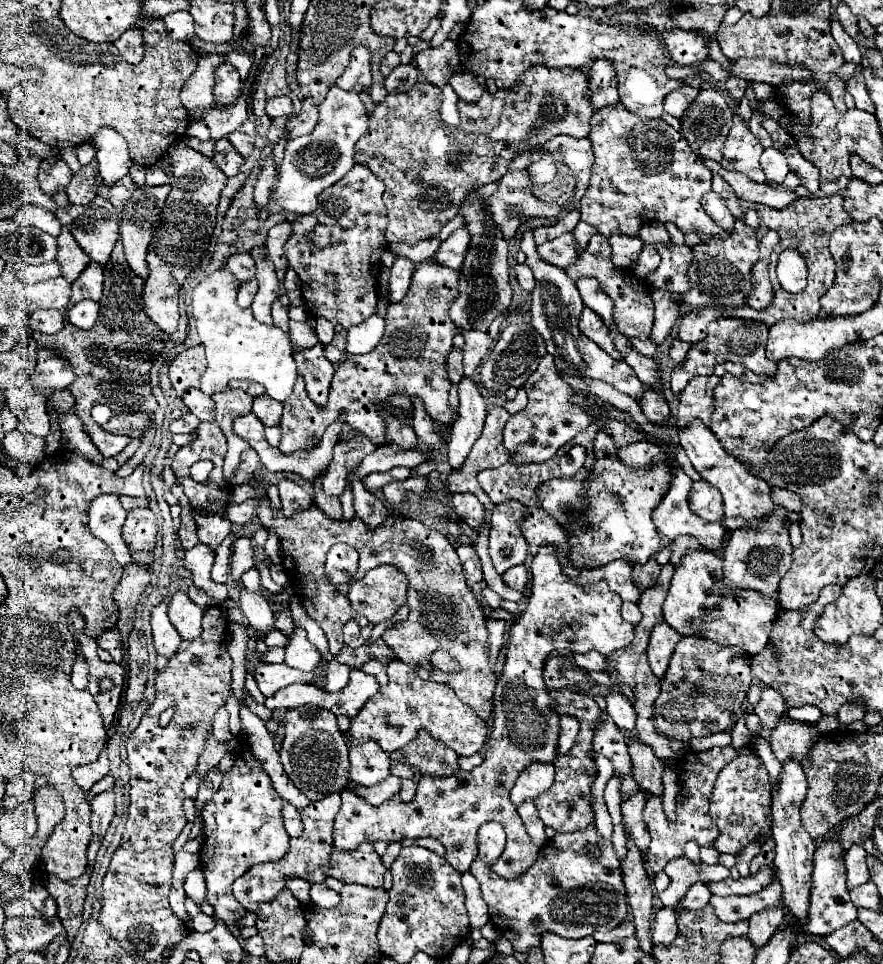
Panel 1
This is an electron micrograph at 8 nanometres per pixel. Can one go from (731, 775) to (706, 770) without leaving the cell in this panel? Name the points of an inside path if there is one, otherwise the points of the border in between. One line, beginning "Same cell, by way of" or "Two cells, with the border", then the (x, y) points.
Two cells, with the border (709, 811), (713, 785), (716, 783), (721, 769), (724, 769), (725, 765), (730, 764), (744, 750), (748, 749), (754, 752)

